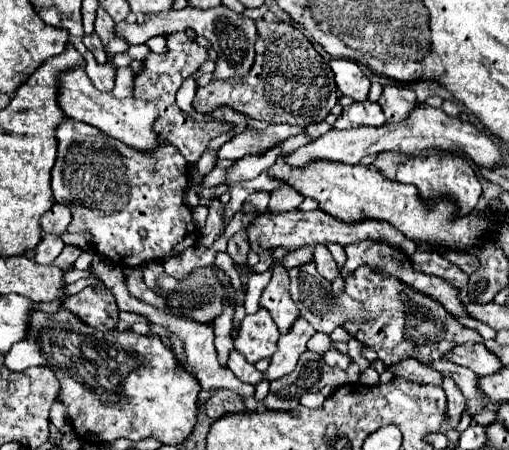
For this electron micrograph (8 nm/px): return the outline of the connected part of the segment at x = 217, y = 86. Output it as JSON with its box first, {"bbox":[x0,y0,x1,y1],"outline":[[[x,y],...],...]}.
{"bbox":[193,19,339,127],"outline":[[[257,19],[255,27],[257,27],[259,39],[255,43],[255,61],[253,61],[251,71],[243,79],[217,79],[205,87],[197,87],[197,93],[193,99],[195,111],[209,113],[217,107],[231,107],[231,109],[235,109],[251,119],[257,119],[257,121],[289,123],[289,125],[299,125],[299,127],[307,127],[311,123],[325,121],[325,117],[331,113],[331,109],[339,101],[335,79],[331,75],[329,63],[315,51],[313,43],[291,23],[285,23],[285,21],[271,21],[269,23],[265,19]]]}

